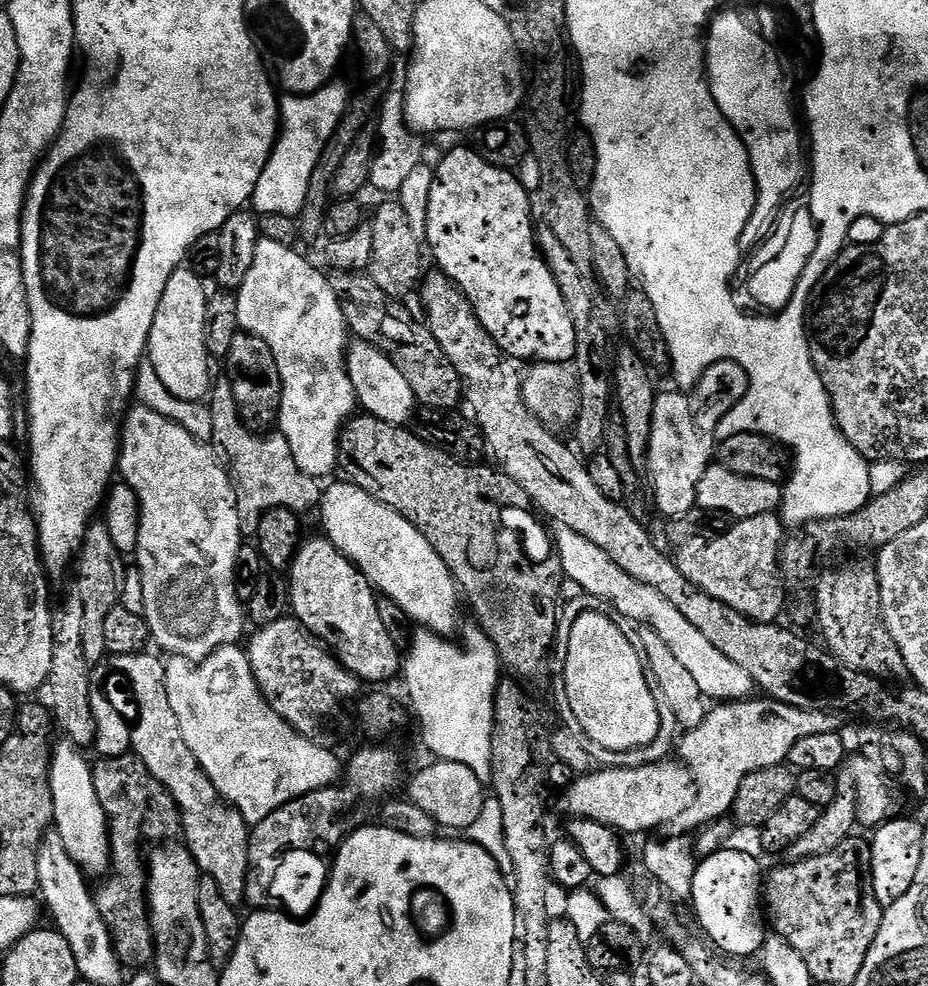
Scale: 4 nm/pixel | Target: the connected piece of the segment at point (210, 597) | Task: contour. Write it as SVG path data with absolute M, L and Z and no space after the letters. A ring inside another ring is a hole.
M132 406L129 407L122 421L118 472L123 483L129 484L136 491L136 497L140 499L140 533L134 559L136 559L135 567L140 573L142 582L143 618L148 624L154 644L156 640L157 646L168 652L167 654L184 657L192 663L200 663L222 646L236 644L239 641L239 636L244 632L244 624L246 625L246 612L242 607L242 596L240 600L239 594L236 593L236 588L238 589L236 563L242 547L242 533L240 531L240 515L236 505L236 491L232 488L232 479L228 476L227 467L221 463L217 453L205 441L191 436L178 422L174 422L150 408Z

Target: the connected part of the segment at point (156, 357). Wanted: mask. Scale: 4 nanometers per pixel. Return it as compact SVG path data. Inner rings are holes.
M191 267L177 268L170 282L166 282L166 290L162 290L162 302L158 302L158 314L154 314L146 353L147 363L158 370L162 386L166 386L174 398L197 402L209 395L214 383L206 346L206 310L210 292L204 289L203 283L200 273L192 271Z

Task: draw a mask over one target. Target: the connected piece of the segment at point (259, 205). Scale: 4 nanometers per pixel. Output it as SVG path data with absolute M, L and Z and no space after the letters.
M329 82L316 92L307 94L288 94L280 100L280 130L276 137L276 144L272 147L270 158L262 170L262 178L258 178L258 186L254 186L250 204L260 216L270 214L286 214L299 217L300 211L306 206L306 190L310 190L310 178L324 153L324 147L332 141L340 119L350 107L348 88L344 84Z

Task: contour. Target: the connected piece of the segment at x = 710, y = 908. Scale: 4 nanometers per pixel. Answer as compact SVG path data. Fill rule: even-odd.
M720 849L714 855L703 857L699 861L693 878L690 904L696 910L696 916L703 928L701 931L711 940L711 943L729 957L744 958L740 956L757 955L763 949L764 941L768 936L762 907L764 870L761 870L759 862L750 853L730 849Z

